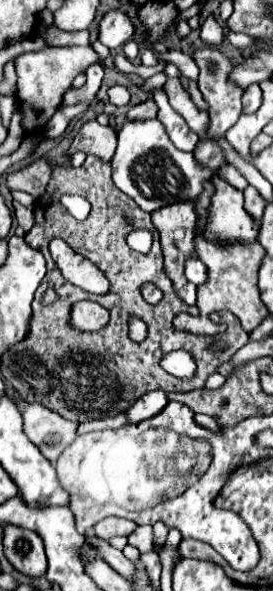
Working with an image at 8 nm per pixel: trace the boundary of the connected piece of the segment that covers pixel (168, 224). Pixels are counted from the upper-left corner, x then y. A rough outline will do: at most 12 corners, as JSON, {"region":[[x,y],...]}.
{"region":[[178,201],[152,213],[164,271],[174,291],[196,305],[184,261],[196,255],[194,203]]}

